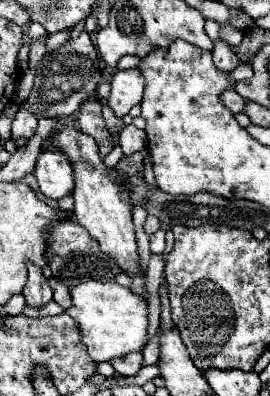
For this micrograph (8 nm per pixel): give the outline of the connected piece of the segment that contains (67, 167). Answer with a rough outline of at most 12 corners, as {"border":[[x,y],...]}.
{"border":[[43,150],[35,178],[53,200],[71,194],[73,170],[65,154]]}

